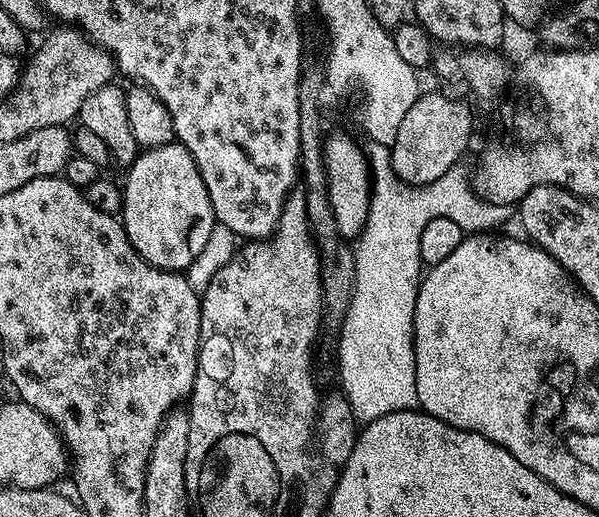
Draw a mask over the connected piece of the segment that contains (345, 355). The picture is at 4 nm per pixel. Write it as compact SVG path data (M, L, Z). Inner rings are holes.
M368 142L365 150L371 165L371 204L367 224L353 247L355 292L337 338L341 394L356 420L368 424L377 417L419 407L415 306L425 271L421 261L421 229L425 229L433 217L449 217L449 221L461 225L464 233L491 233L498 223L506 221L508 208L482 199L463 165L449 169L449 173L437 177L437 181L414 187L393 169L388 144Z

